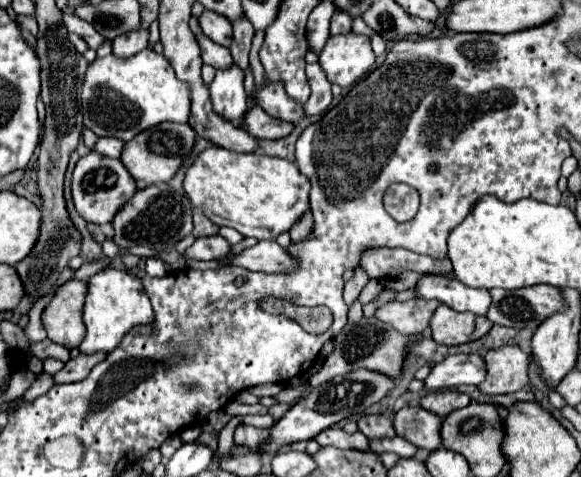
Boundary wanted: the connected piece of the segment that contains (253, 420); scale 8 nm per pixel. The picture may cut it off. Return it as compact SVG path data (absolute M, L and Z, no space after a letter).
M247 415L243 417L242 422L251 427L259 427L259 429L271 429L271 425L275 425L275 421L269 415Z

